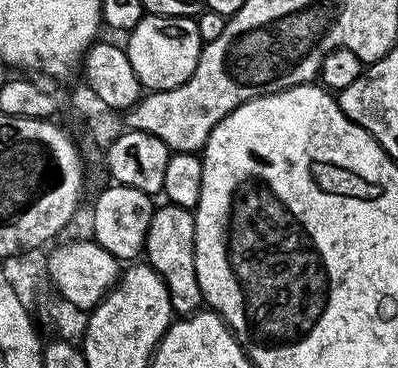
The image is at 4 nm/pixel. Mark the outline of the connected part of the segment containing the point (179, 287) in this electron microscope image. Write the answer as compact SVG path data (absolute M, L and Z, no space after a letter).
M167 202L165 206L155 206L152 225L148 225L144 259L164 281L175 316L185 317L203 310L204 307L200 281L196 281L194 212L189 207L178 207L171 202Z

